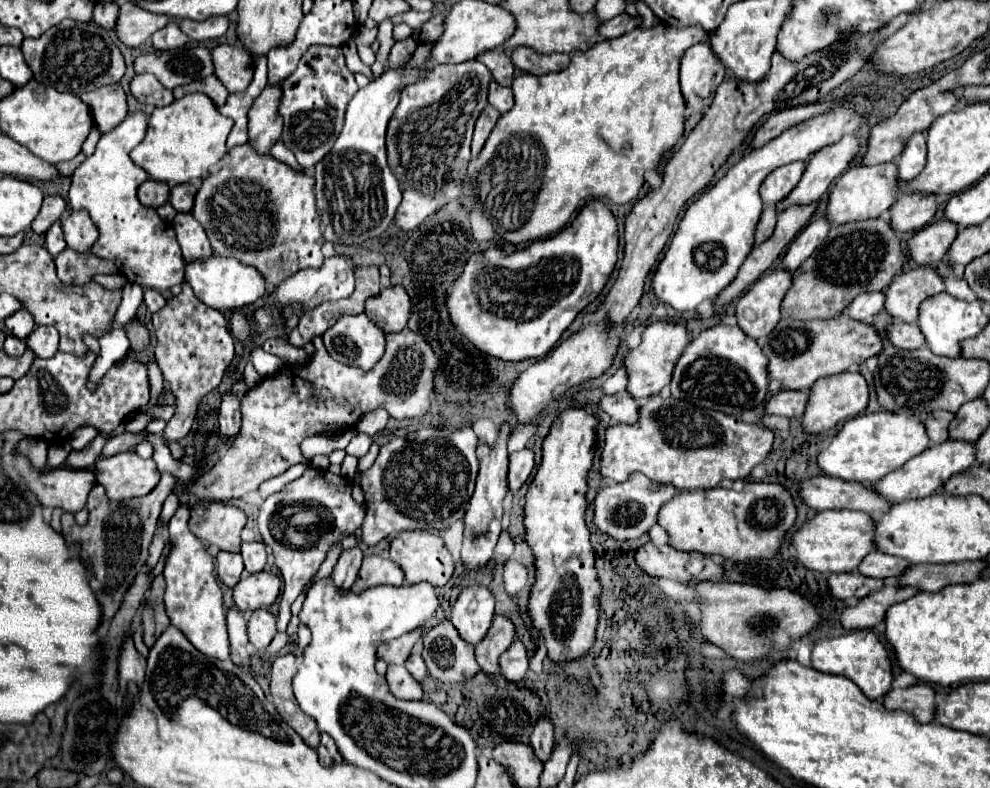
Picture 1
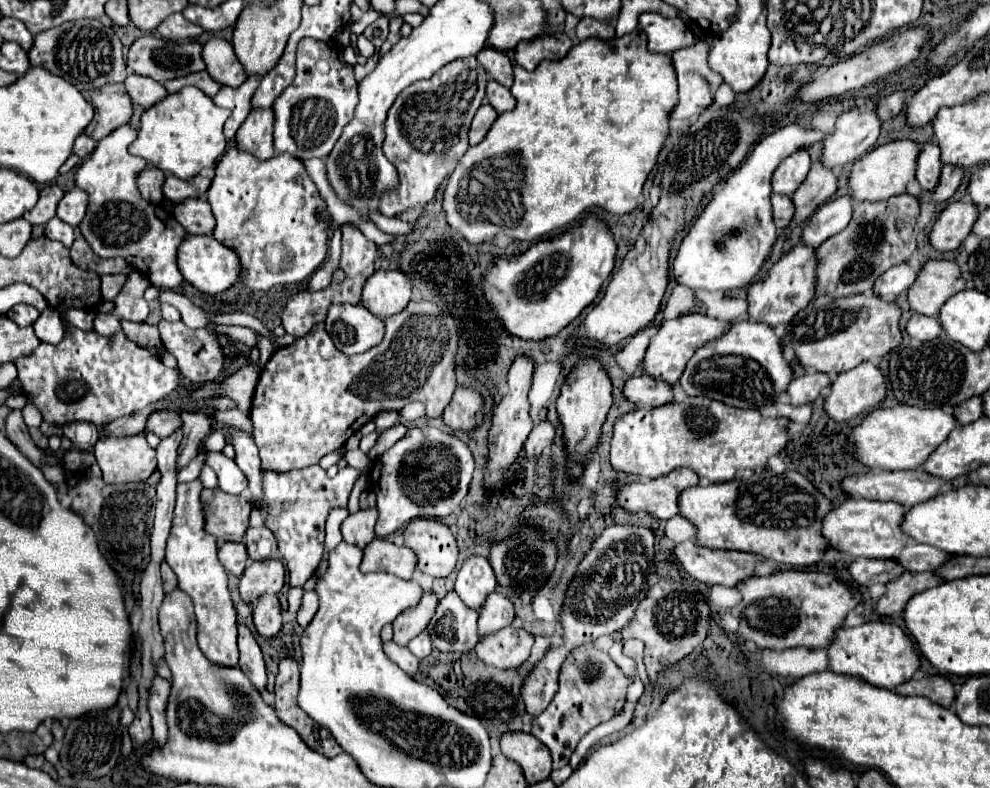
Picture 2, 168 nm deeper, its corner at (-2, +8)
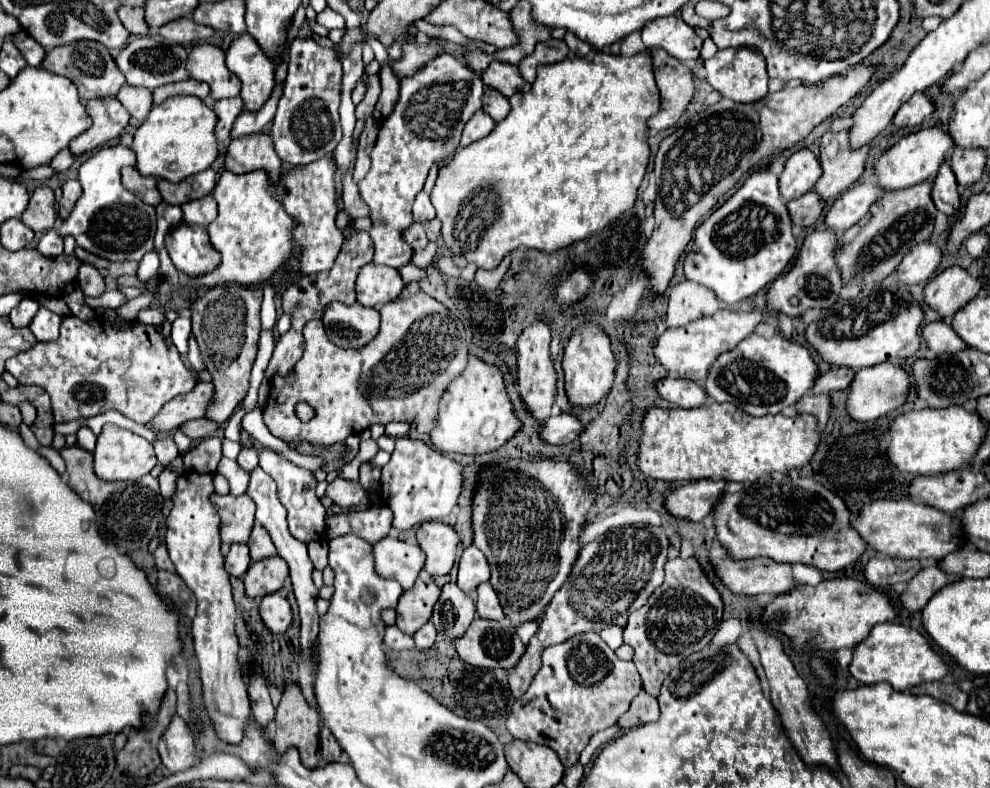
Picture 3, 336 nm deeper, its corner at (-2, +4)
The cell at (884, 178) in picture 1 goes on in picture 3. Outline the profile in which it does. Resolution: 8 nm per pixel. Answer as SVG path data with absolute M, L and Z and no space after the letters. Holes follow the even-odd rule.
M933 126L933 128L921 128L917 132L911 132L907 136L903 136L893 148L889 148L875 164L875 174L879 184L889 192L889 190L901 190L901 188L909 188L915 186L919 182L925 180L933 180L933 176L937 176L937 168L945 162L945 154L955 148L953 138L943 132L941 128Z

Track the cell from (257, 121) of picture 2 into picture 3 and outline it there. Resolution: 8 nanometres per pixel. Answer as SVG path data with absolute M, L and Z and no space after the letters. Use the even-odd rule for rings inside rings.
M253 134L229 144L225 156L225 170L233 174L245 174L253 170L265 170L275 184L281 176L281 160L273 150L273 140L269 134Z

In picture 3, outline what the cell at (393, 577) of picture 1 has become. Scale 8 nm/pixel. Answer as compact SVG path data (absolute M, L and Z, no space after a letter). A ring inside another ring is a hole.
M387 536L379 540L375 546L375 570L383 578L393 578L397 580L403 590L409 590L423 564L425 564L425 554L417 544L407 544L399 538Z

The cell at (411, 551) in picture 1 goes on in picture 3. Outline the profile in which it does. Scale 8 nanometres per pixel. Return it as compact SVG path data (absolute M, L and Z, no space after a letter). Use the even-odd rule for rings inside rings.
M425 522L417 528L417 540L427 554L425 570L431 576L449 574L457 558L457 532L443 522Z

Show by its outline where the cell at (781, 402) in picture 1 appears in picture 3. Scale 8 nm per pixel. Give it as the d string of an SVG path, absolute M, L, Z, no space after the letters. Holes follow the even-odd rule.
M835 366L833 370L819 376L819 380L813 386L813 392L821 394L821 392L831 392L831 390L845 390L853 382L853 376L855 376L855 370Z

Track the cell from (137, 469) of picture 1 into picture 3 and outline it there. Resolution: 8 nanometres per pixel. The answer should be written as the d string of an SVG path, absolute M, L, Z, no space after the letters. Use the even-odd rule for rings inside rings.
M107 424L103 428L103 432L99 434L97 448L95 448L95 474L101 480L109 480L109 482L137 480L137 478L149 474L155 464L157 464L157 458L153 452L153 444L147 442L145 438L141 438L129 430L123 430L119 426L113 426L113 424Z

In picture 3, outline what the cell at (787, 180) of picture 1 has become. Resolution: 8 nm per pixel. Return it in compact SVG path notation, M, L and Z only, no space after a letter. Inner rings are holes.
M809 148L793 152L785 164L783 174L779 176L781 196L789 202L803 196L805 192L811 192L821 174L823 168L819 164L819 158Z

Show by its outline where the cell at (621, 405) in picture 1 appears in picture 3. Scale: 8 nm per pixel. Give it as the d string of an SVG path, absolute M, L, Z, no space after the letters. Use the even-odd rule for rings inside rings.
M667 376L657 382L657 392L673 406L679 406L679 408L697 408L707 402L705 390L699 386L699 382L693 382L693 380Z

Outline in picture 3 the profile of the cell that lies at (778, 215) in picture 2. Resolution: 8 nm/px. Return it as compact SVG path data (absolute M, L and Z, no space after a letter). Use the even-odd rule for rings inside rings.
M811 190L805 196L787 202L787 208L791 212L795 226L813 226L825 208L825 200L821 200L817 192Z

